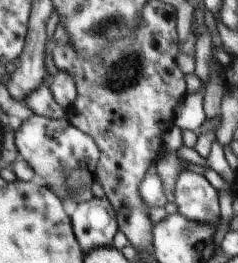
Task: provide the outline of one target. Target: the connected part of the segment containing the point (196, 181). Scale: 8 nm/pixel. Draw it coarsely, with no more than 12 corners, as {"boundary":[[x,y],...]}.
{"boundary":[[184,170],[173,195],[181,217],[219,221],[218,189]]}

